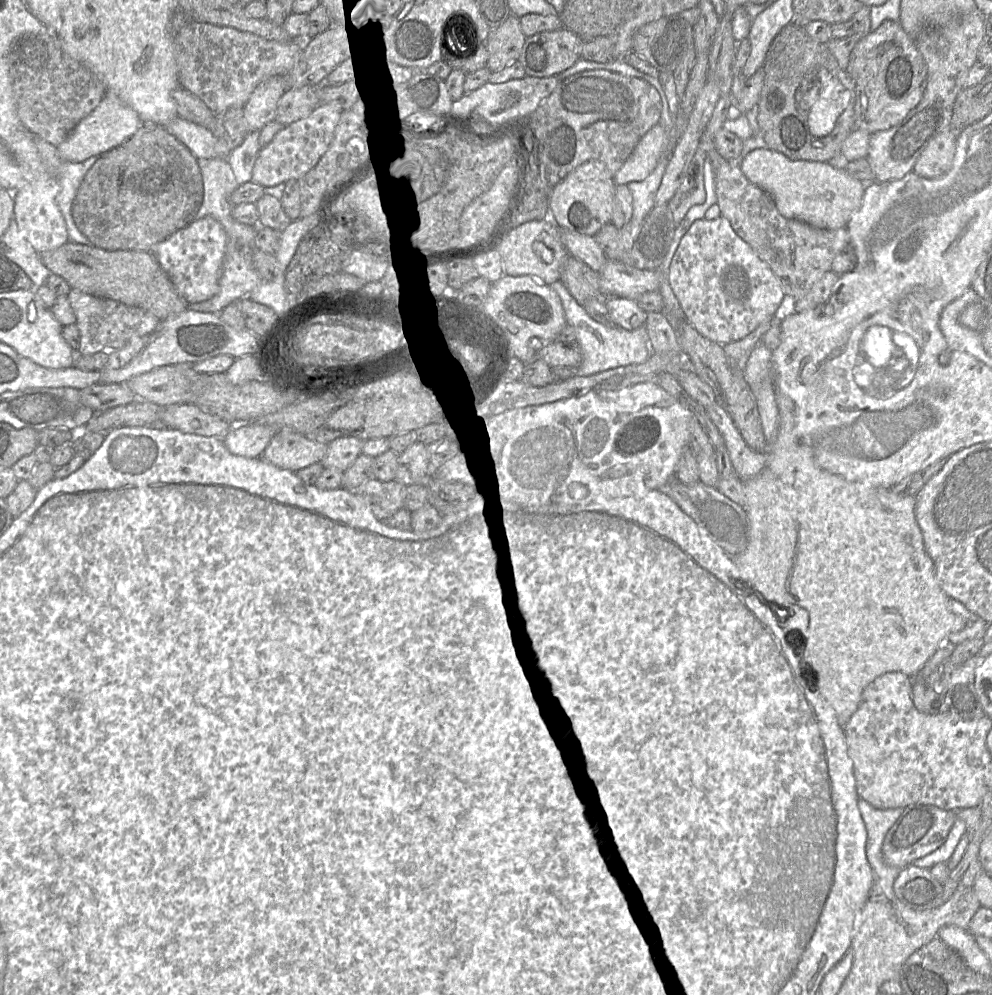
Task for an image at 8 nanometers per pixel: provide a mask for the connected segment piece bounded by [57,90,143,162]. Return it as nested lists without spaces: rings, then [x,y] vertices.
[[[106,90],[100,104],[82,119],[71,134],[57,146],[59,155],[70,162],[81,162],[92,156],[101,155],[122,144],[142,126],[138,114]]]

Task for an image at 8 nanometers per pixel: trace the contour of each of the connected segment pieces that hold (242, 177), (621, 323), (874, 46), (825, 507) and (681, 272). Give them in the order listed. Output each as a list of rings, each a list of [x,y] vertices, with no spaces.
[[[249,131],[243,142],[227,156],[239,185],[251,180],[253,166],[260,151],[260,131]]]
[[[610,296],[606,299],[605,306],[612,324],[628,331],[645,326],[647,313],[635,301]]]
[[[886,20],[877,29],[863,35],[850,53],[846,71],[855,84],[855,129],[870,134],[898,125],[921,101],[926,88],[927,66],[916,42],[902,28],[899,21]]]
[[[778,398],[778,412],[780,414],[780,429],[775,442],[771,443],[768,451],[766,467],[756,476],[742,481],[746,496],[745,505],[742,506],[748,515],[750,523],[750,539],[746,550],[739,556],[730,557],[724,551],[722,557],[738,575],[740,584],[747,592],[753,592],[770,605],[780,609],[787,618],[791,612],[794,619],[791,632],[802,633],[805,636],[805,662],[815,668],[819,674],[819,695],[825,699],[835,710],[839,723],[845,728],[857,710],[862,694],[866,687],[876,678],[889,672],[902,672],[910,677],[924,666],[938,648],[947,641],[950,634],[962,630],[967,620],[952,611],[968,610],[962,603],[951,600],[942,589],[936,575],[934,563],[926,552],[923,535],[915,516],[916,497],[898,492],[895,488],[868,486],[858,482],[851,482],[840,475],[836,475],[821,468],[816,461],[814,451],[799,436],[795,405],[787,398]]]
[[[723,216],[693,222],[672,258],[667,280],[687,321],[702,336],[722,346],[743,339],[761,323],[773,319],[785,297],[782,285],[769,265],[734,231],[729,220]]]

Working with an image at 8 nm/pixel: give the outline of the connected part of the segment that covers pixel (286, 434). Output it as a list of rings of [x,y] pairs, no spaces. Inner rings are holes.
[[[276,430],[261,458],[292,472],[314,463],[321,463],[327,452],[327,444],[311,440],[289,430]]]

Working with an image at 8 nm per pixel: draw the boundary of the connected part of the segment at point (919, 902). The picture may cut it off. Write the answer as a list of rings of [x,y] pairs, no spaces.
[[[914,864],[905,867],[896,878],[893,890],[896,897],[916,911],[939,907],[943,902],[943,884],[930,872]]]

